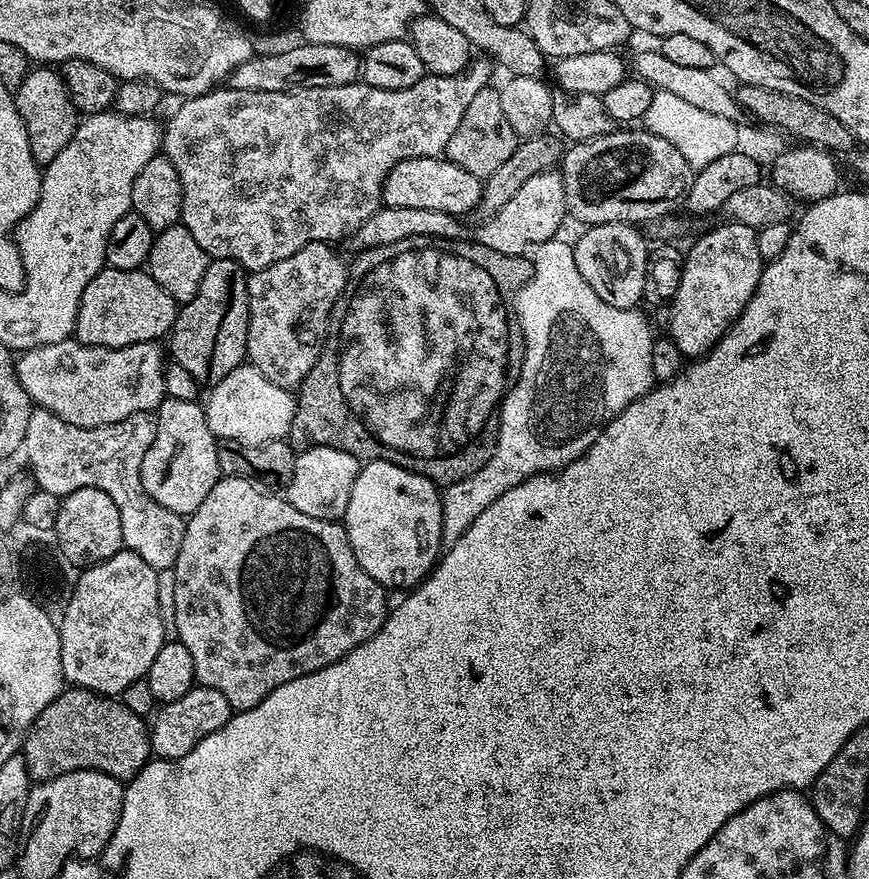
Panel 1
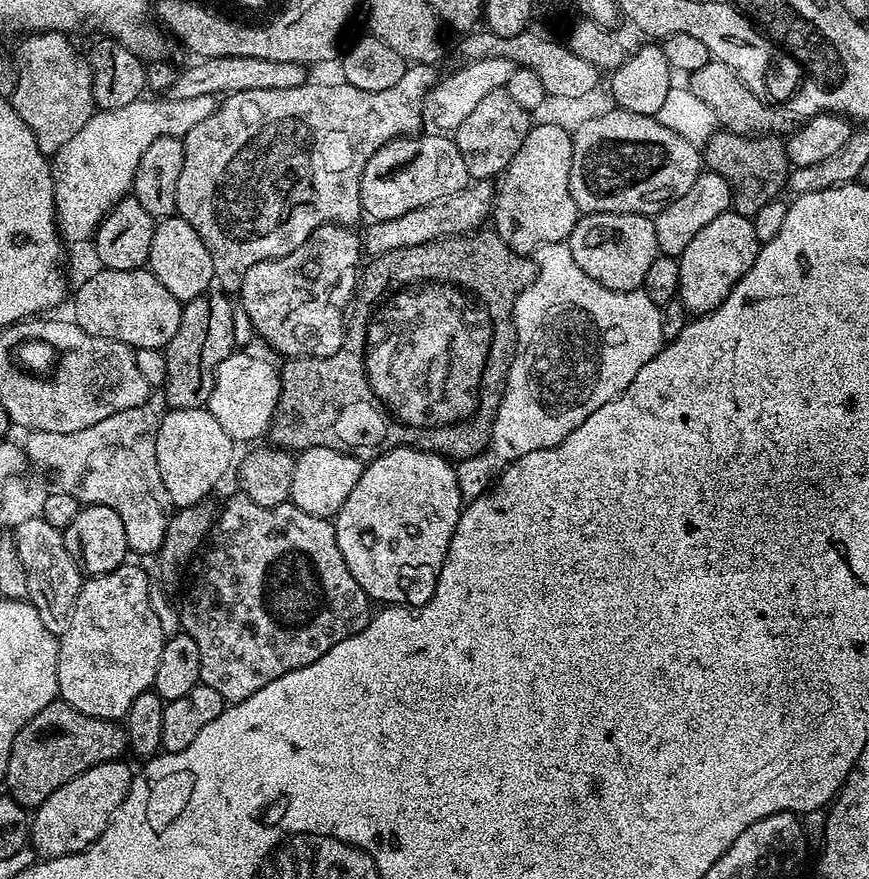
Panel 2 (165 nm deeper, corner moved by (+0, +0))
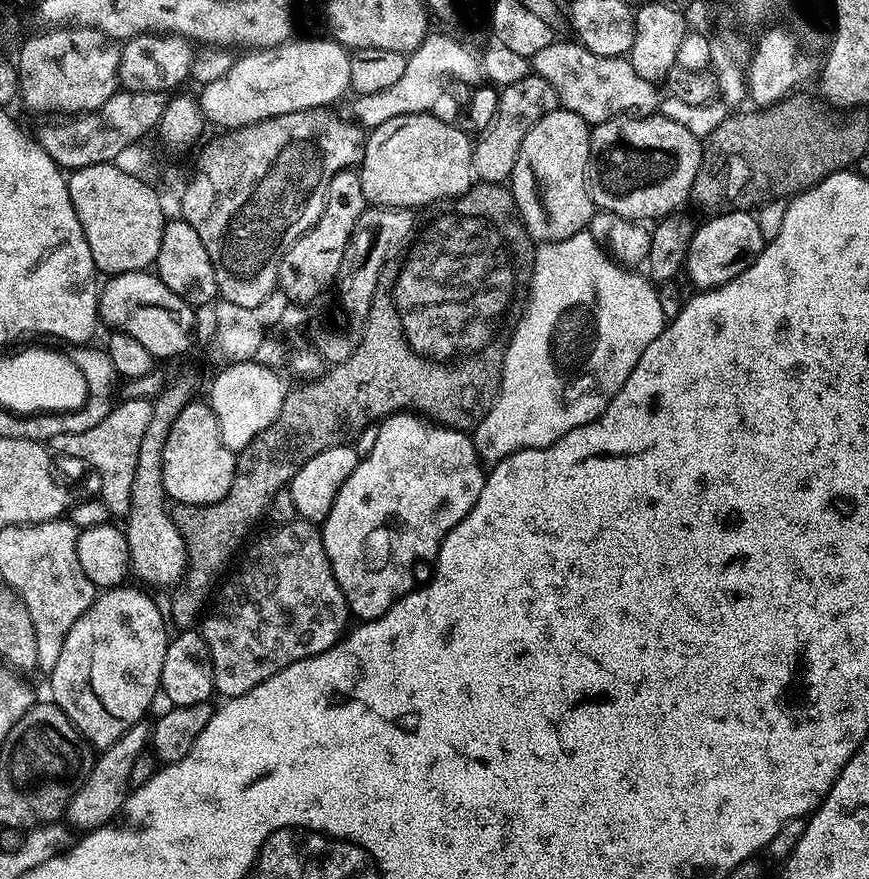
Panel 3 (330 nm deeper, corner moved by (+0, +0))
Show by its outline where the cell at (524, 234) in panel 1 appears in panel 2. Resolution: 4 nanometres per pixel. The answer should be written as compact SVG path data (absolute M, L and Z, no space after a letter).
M533 123L512 165L503 173L496 193L494 231L510 250L535 254L542 246L567 241L575 228L578 209L570 194L572 132L560 126Z

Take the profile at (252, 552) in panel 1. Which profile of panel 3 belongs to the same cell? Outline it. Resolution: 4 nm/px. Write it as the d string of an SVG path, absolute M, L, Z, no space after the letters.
M297 518L290 521L288 524L276 524L272 526L272 529L270 529L265 536L258 536L259 535L247 545L247 548L249 547L248 553L246 553L246 548L246 551L243 553L243 556L245 555L244 561L240 564L240 572L234 573L232 577L229 575L227 579L219 585L218 591L215 593L215 596L217 595L216 605L213 606L212 613L210 613L209 616L207 613L202 620L202 625L204 624L204 628L202 627L202 635L206 646L210 650L212 669L214 670L214 689L219 695L221 692L221 697L224 698L246 694L250 690L254 690L254 686L266 682L266 678L274 678L274 674L286 670L286 666L290 666L299 660L310 658L314 654L322 654L326 650L330 650L341 640L345 635L346 629L349 627L348 620L350 621L350 613L348 603L342 594L342 590L338 586L338 582L334 578L334 570L330 566L330 558L324 549L324 537L321 529L317 527L317 525L312 524L309 520Z

